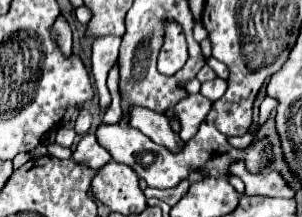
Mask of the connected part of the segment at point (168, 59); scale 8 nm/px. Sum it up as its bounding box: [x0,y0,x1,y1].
[158,20,188,76]

